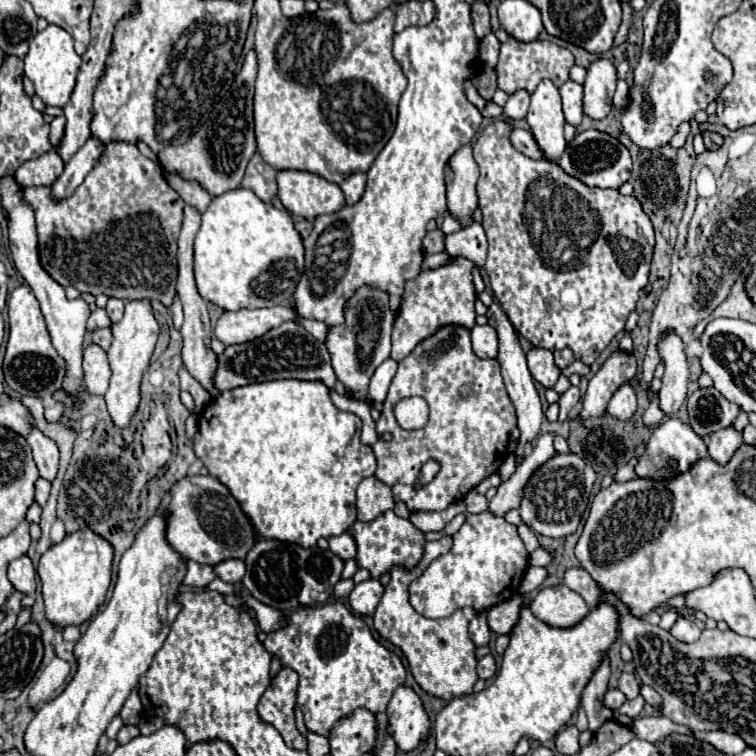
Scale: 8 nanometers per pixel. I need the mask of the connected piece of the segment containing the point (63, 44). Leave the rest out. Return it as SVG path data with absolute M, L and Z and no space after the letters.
M49 24L43 32L35 34L23 62L25 62L25 76L33 82L35 94L47 106L63 108L69 102L69 96L75 88L75 76L81 66L81 56L73 50L73 38L63 28Z

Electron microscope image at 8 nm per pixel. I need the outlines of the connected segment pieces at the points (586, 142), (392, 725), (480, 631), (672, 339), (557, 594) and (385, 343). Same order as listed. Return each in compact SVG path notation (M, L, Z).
M585 130L577 134L565 148L563 156L559 158L559 166L577 180L585 182L587 186L597 188L621 188L631 178L631 154L629 150L613 136L597 132L597 130Z
M409 686L397 688L393 692L393 698L387 704L387 732L393 736L397 750L405 752L405 754L415 750L421 742L425 742L429 738L429 728L431 728L429 716L427 716L427 712L423 708L421 698L415 694L415 690L409 688Z
M486 611L479 612L473 620L471 620L471 624L469 624L469 636L471 636L471 640L473 640L473 644L476 647L481 647L488 645L490 641L491 632L487 625L487 614Z
M669 334L659 344L659 354L665 364L665 374L661 378L663 386L659 390L659 408L665 412L665 416L669 416L671 412L677 412L685 402L689 364L683 352L683 342L675 334Z
M565 584L539 590L535 602L531 602L529 608L539 620L557 628L573 626L589 612L589 606L585 604L583 596L573 592Z
M361 286L345 304L345 324L327 328L325 346L331 354L333 370L337 378L357 394L359 400L367 400L367 388L375 368L389 358L393 322L395 312L389 308L389 294L379 288Z

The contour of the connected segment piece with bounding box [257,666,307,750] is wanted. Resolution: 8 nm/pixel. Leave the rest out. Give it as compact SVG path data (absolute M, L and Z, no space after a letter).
M281 668L277 676L271 678L269 688L259 700L257 712L259 718L275 726L285 744L295 750L307 750L307 738L297 730L295 724L295 706L297 706L297 672L291 668Z

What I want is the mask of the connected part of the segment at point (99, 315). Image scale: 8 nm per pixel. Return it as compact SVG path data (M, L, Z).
M97 308L95 312L91 312L91 316L87 320L87 330L97 330L97 328L105 328L105 326L111 326L109 316L101 308Z

